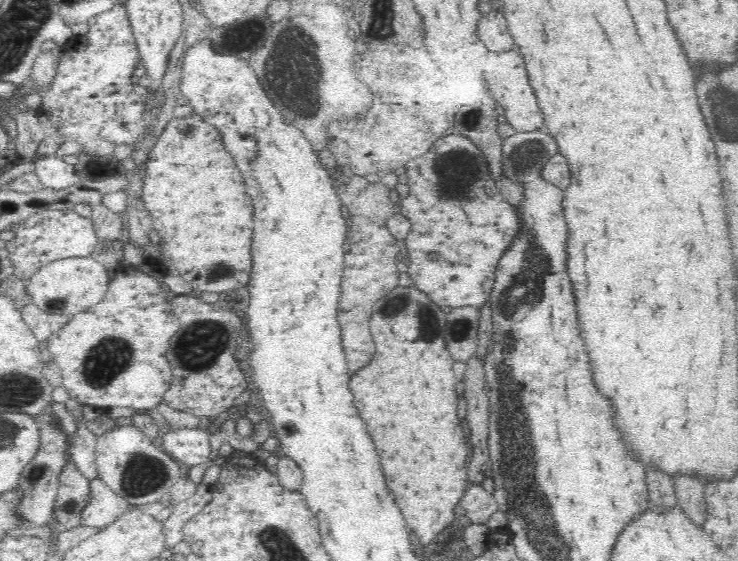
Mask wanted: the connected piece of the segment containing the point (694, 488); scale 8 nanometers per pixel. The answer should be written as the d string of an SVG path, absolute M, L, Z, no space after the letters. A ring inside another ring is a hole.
M676 474L674 476L674 488L676 488L676 498L680 502L680 506L686 510L686 514L696 520L702 522L704 520L704 482L698 476L692 474Z

